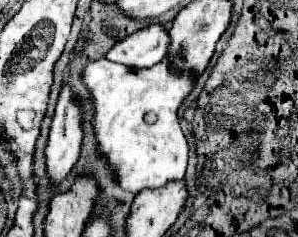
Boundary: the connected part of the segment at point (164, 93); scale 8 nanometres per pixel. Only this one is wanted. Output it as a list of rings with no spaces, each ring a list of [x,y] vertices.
[[[100,58],[84,66],[82,82],[94,104],[96,150],[124,192],[138,194],[140,190],[162,188],[170,180],[184,178],[188,142],[178,124],[178,106],[196,84],[192,74],[172,72],[166,58],[142,70]]]

